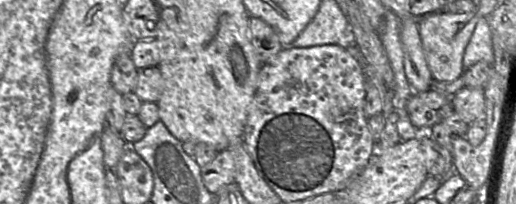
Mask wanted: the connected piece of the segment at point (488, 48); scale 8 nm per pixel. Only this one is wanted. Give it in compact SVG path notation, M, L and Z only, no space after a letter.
M481 17L475 25L463 54L463 67L468 69L479 61L492 65L494 62L492 33L486 17Z

